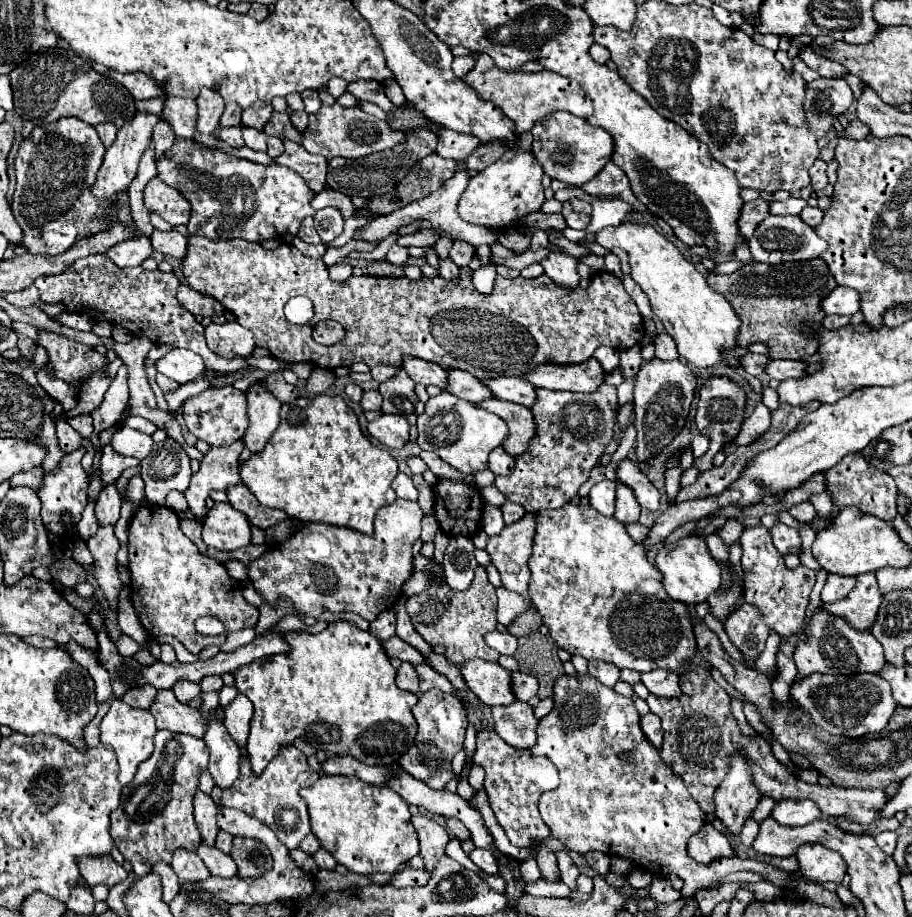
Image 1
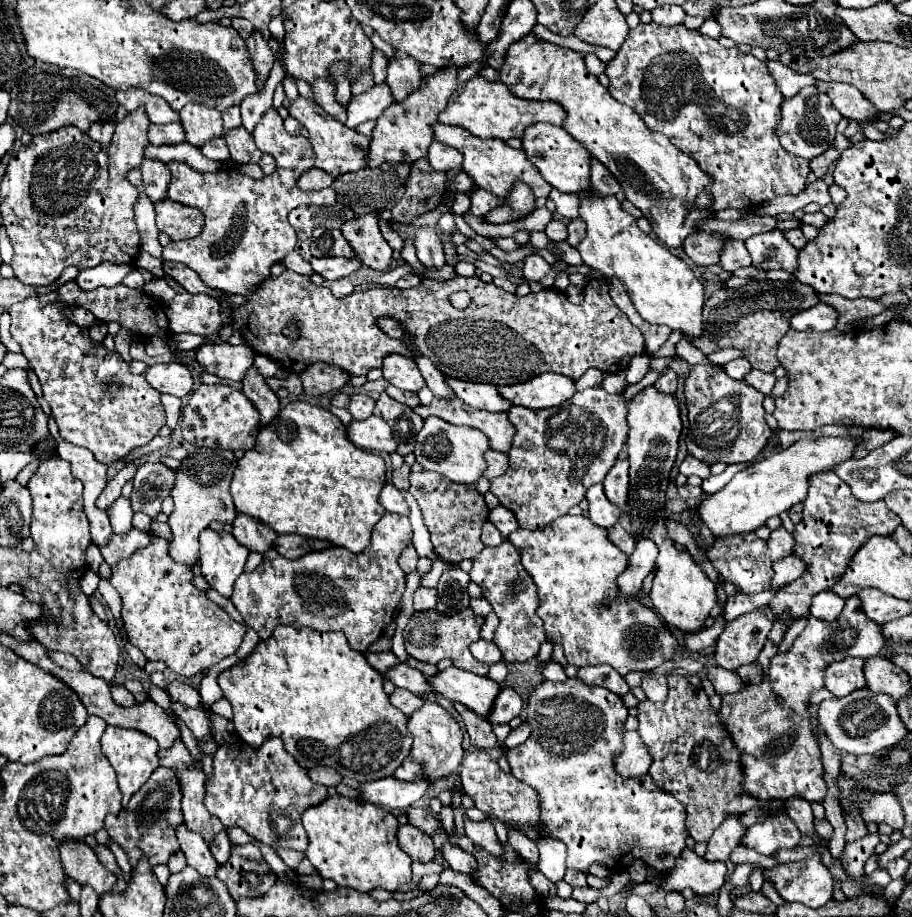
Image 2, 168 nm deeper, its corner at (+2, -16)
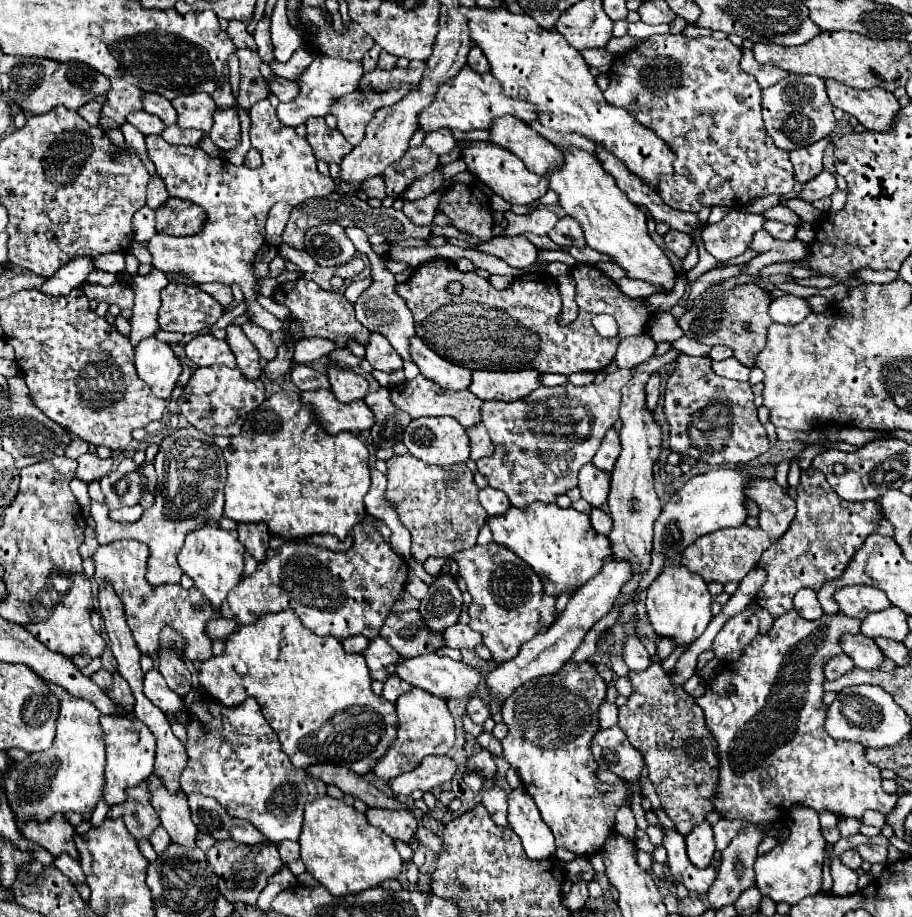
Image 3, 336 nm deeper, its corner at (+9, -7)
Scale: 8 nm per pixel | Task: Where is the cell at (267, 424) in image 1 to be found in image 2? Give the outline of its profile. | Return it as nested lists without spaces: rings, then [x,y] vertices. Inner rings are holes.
[[[251,366],[249,372],[243,378],[243,394],[249,400],[253,400],[255,408],[261,414],[261,424],[269,424],[269,420],[273,420],[277,416],[277,412],[279,412],[279,398],[267,386],[265,378],[257,372],[255,366]]]

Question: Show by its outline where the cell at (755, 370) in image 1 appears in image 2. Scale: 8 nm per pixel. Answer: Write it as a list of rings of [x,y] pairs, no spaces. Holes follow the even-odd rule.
[[[745,358],[731,360],[731,362],[727,362],[727,364],[723,366],[723,370],[725,370],[731,378],[735,378],[735,380],[743,380],[743,376],[749,372],[749,368],[751,368],[751,364],[749,364]]]

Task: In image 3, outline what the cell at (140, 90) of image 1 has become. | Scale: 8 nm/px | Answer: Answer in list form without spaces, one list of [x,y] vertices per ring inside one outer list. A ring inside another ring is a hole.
[[[144,93],[142,95],[142,103],[144,103],[144,111],[152,113],[156,117],[160,117],[166,125],[174,125],[176,123],[176,111],[172,107],[172,103],[162,97],[162,95],[154,95],[154,93]]]

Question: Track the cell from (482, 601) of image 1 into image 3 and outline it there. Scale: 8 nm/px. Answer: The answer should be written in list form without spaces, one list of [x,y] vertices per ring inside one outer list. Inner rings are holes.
[[[416,609],[400,615],[388,615],[380,629],[380,637],[404,657],[418,657],[444,647],[444,631],[430,631]]]

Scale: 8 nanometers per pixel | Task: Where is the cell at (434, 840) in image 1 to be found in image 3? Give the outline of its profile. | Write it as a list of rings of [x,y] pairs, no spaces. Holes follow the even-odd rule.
[[[368,809],[366,817],[374,827],[380,827],[392,839],[410,843],[416,835],[418,823],[412,811],[388,811],[388,809]]]

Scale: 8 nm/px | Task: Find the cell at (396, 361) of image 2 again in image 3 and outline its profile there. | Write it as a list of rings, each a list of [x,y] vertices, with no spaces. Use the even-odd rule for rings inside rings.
[[[378,333],[370,335],[370,343],[366,347],[366,359],[370,361],[370,365],[374,369],[380,369],[380,371],[386,371],[386,373],[394,373],[394,371],[404,367],[402,357]]]

